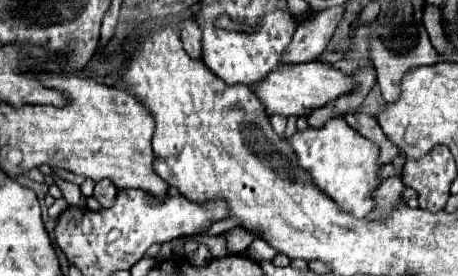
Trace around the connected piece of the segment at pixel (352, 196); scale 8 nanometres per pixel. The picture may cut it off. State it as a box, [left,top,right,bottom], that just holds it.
[284,118,380,218]

